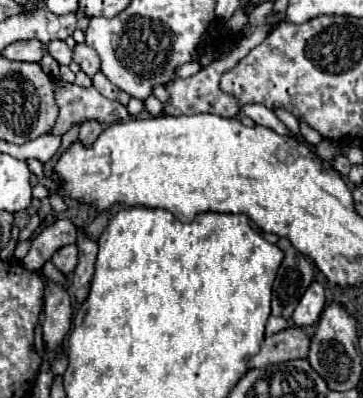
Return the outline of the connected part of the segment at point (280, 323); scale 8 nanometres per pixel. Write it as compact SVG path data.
M271 315L269 321L267 321L267 327L265 327L265 333L267 333L267 335L273 335L273 333L277 333L277 331L283 331L287 325L289 325L289 321L287 321L285 317L275 317L275 315Z

